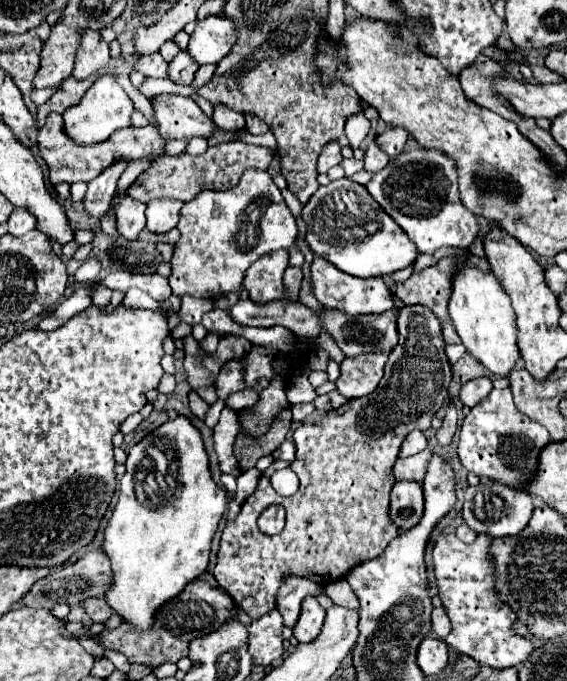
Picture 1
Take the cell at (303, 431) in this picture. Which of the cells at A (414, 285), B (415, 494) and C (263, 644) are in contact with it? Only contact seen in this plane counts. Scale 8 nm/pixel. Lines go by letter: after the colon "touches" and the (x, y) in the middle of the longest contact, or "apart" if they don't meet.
A: touches (425, 307)
B: touches (388, 509)
C: touches (264, 613)

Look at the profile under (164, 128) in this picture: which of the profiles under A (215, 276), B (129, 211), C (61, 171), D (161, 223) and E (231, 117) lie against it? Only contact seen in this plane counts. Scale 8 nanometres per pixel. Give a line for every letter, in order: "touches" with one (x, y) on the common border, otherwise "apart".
A: apart
B: apart
C: touches (159, 134)
D: apart
E: touches (214, 123)

